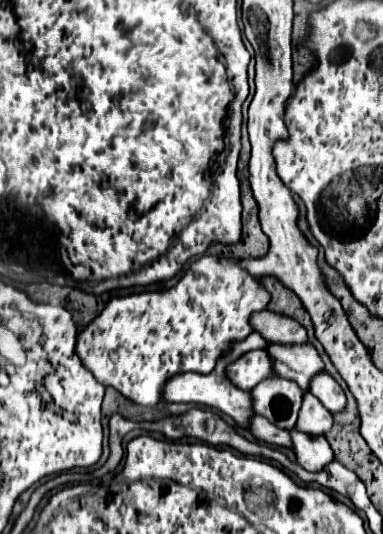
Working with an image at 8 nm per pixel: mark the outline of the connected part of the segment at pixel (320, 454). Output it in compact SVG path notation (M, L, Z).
M292 430L292 442L294 442L294 452L298 456L298 464L308 472L320 472L336 458L334 450L328 446L328 440L324 436L310 436Z

